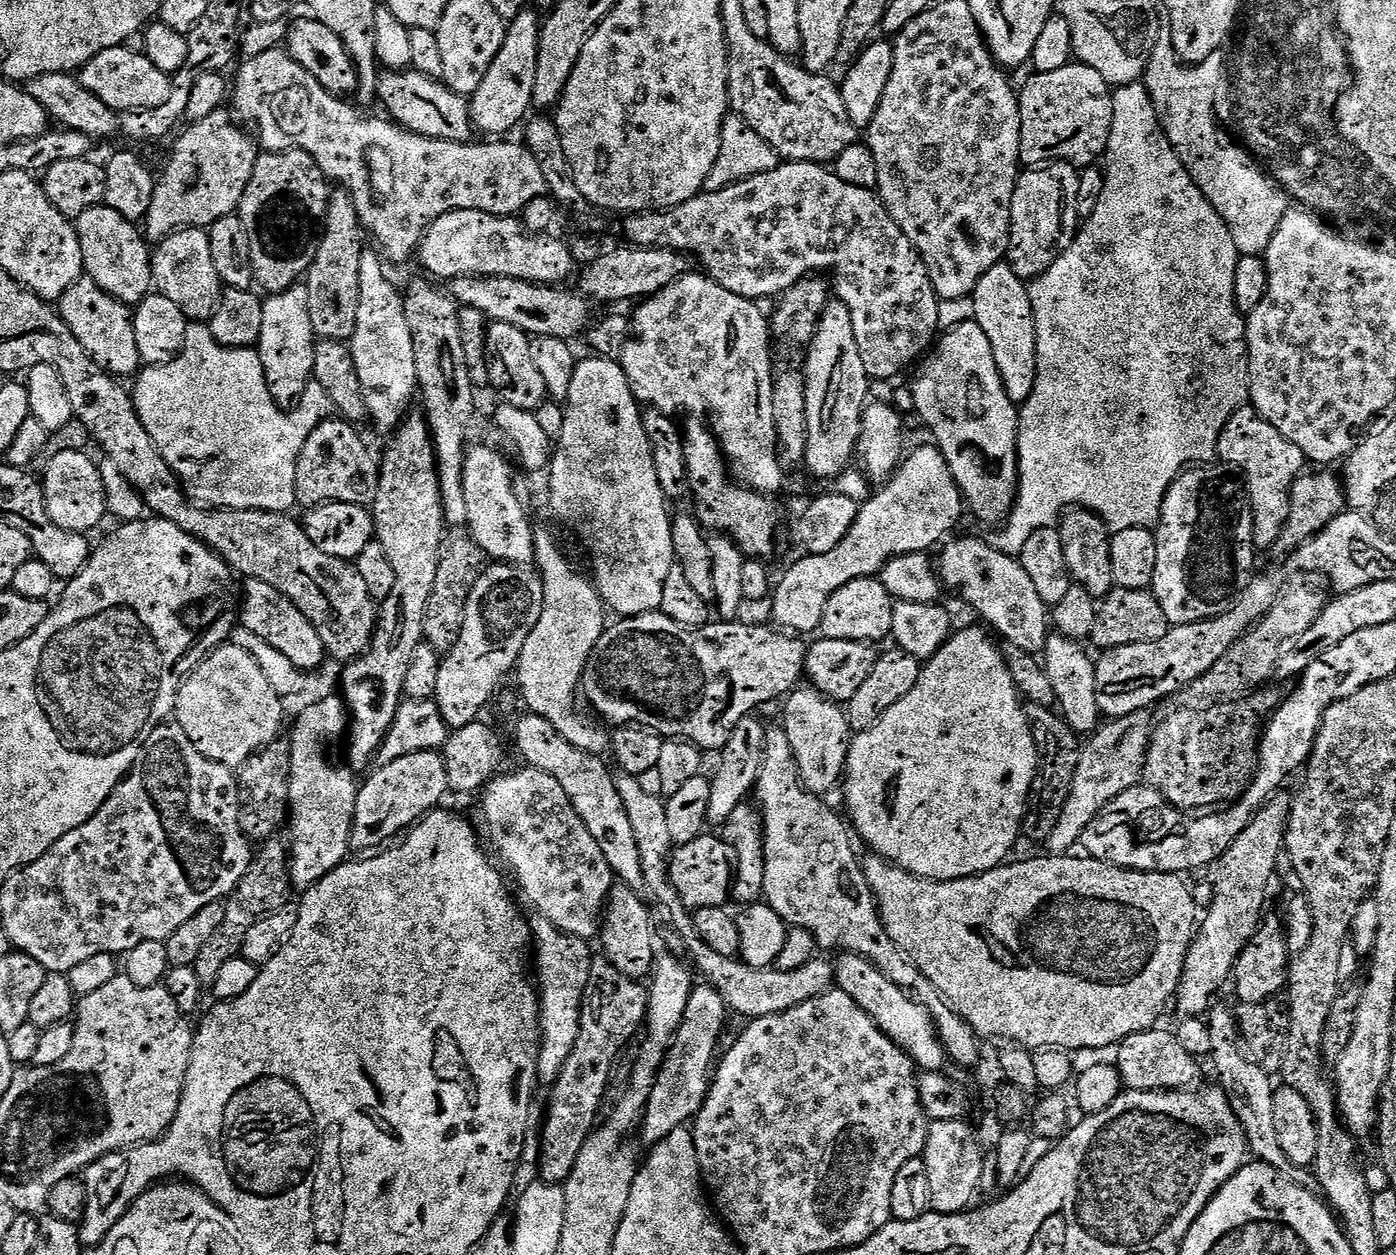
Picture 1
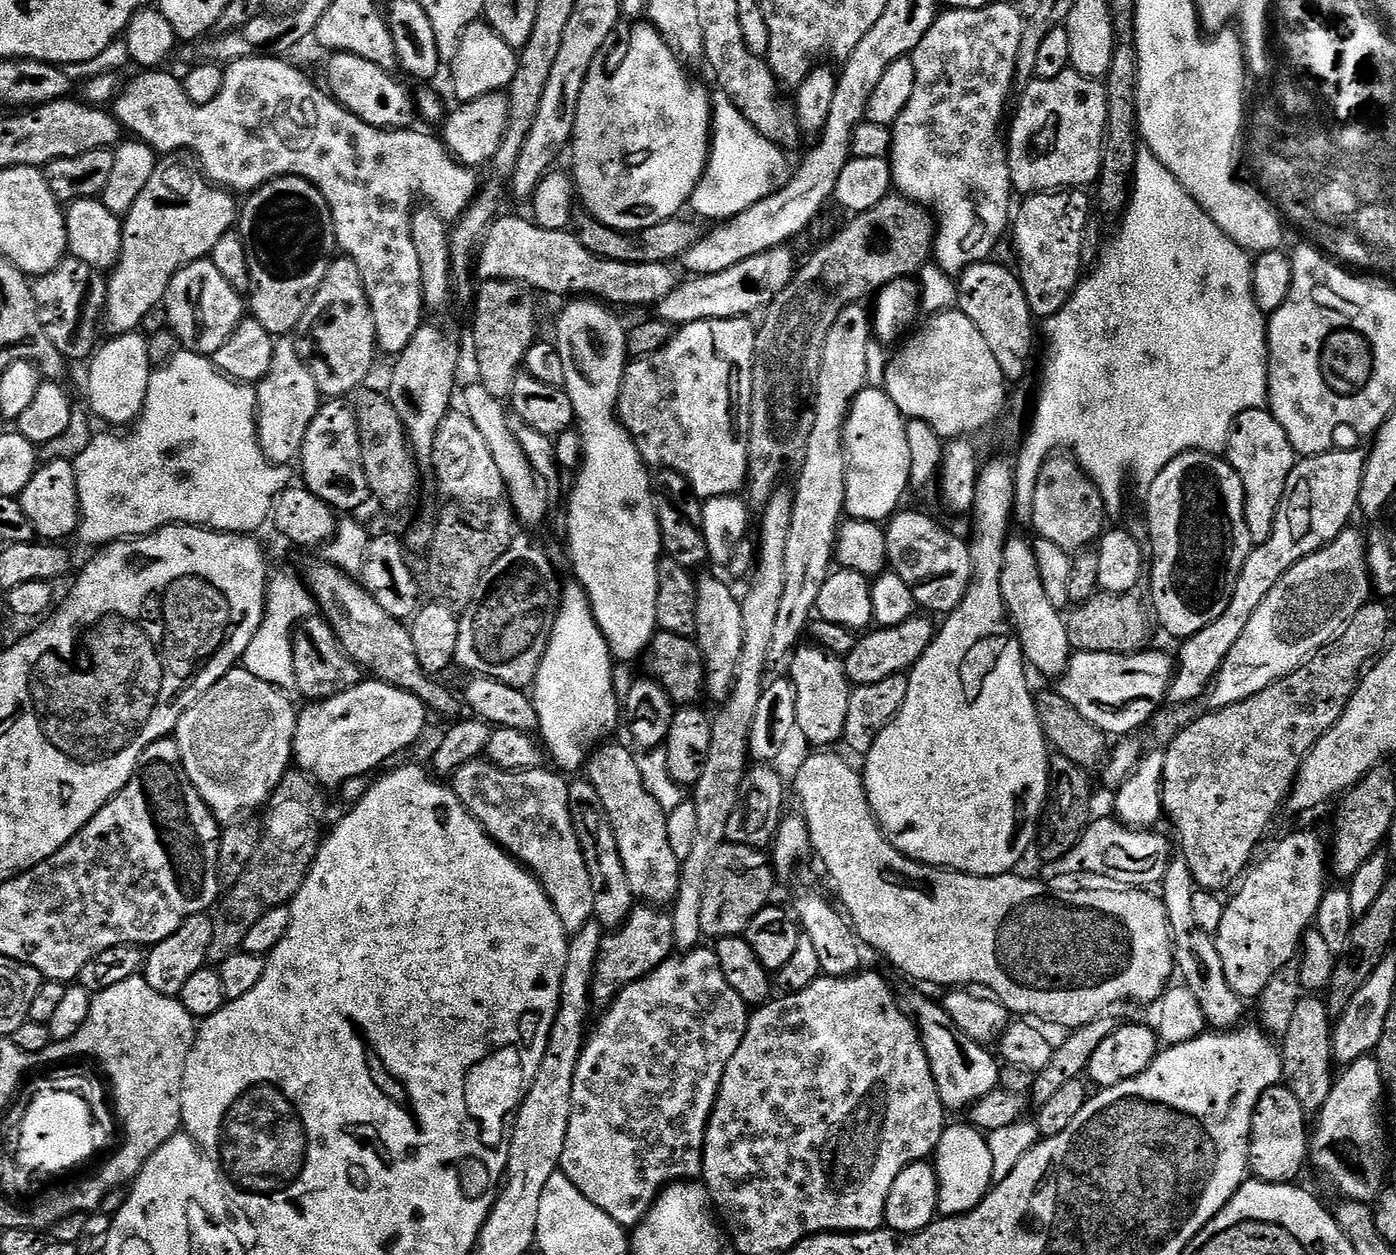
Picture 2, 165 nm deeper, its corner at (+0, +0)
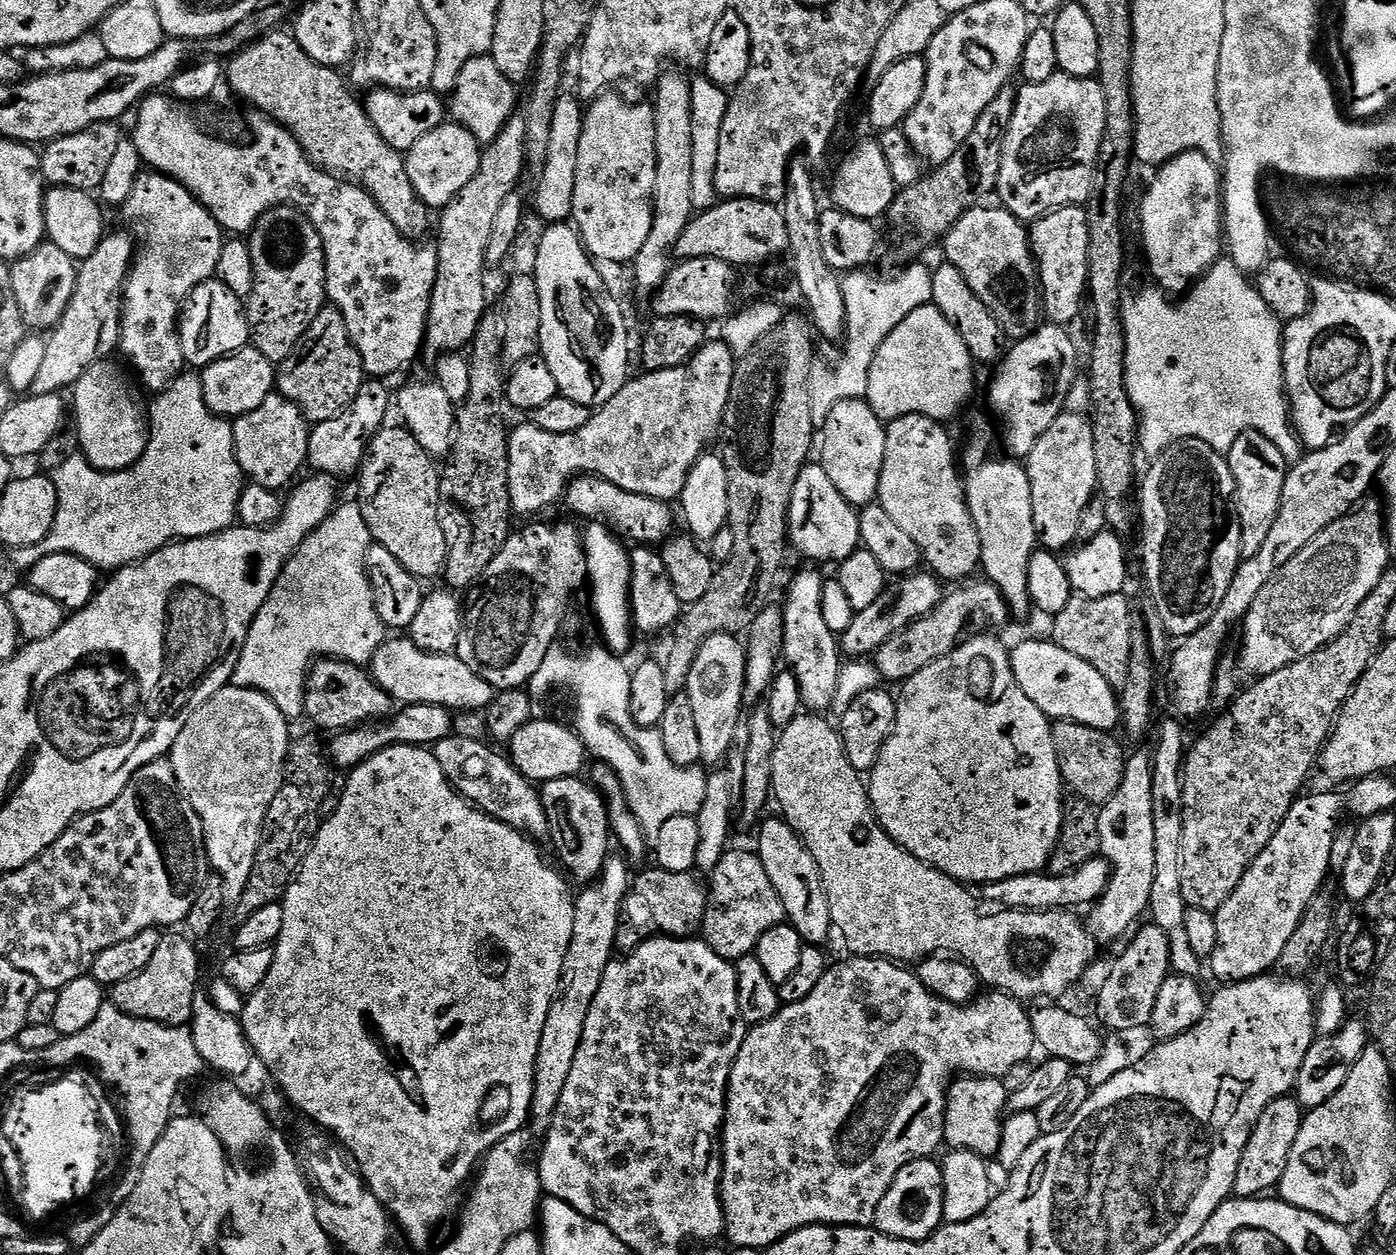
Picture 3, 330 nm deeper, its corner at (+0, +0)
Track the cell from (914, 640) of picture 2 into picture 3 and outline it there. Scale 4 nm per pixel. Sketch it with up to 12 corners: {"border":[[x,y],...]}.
{"border":[[965,583],[874,653],[881,681],[906,681],[953,652],[968,619],[1010,620],[992,583]]}

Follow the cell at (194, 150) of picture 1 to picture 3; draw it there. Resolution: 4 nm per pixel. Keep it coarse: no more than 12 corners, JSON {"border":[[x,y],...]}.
{"border":[[105,235],[79,265],[31,395],[71,389],[120,342],[134,240]]}

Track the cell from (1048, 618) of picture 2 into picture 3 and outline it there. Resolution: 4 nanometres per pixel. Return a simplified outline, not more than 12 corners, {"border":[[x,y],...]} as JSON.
{"border":[[972,428],[962,479],[982,572],[1020,620],[1034,605],[1030,478]]}

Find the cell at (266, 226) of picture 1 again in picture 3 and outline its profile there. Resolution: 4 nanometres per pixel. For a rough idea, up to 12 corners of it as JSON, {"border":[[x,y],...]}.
{"border":[[291,204],[247,233],[250,344],[278,366],[326,307],[324,243]]}

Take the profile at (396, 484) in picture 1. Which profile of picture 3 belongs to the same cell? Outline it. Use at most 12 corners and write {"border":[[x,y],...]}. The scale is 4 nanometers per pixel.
{"border":[[527,115],[483,149],[439,213],[424,327],[432,358],[467,349],[490,296],[494,214],[526,170]]}

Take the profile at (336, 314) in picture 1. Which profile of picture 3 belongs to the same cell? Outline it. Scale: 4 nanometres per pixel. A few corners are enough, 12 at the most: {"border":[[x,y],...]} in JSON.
{"border":[[335,306],[278,365],[309,425],[346,411],[366,379]]}

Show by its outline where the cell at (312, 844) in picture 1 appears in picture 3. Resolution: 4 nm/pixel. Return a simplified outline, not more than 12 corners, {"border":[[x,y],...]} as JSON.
{"border":[[409,704],[387,722],[335,733],[331,763],[351,770],[394,744],[434,746],[454,716]]}

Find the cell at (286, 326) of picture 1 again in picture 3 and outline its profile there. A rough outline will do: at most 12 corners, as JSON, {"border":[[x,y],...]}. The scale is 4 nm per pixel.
{"border":[[270,395],[235,417],[238,466],[249,481],[284,484],[305,467],[310,425]]}

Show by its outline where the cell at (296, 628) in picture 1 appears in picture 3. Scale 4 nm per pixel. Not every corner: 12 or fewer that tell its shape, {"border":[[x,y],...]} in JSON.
{"border":[[320,658],[304,716],[328,734],[387,717],[387,696],[359,664]]}

